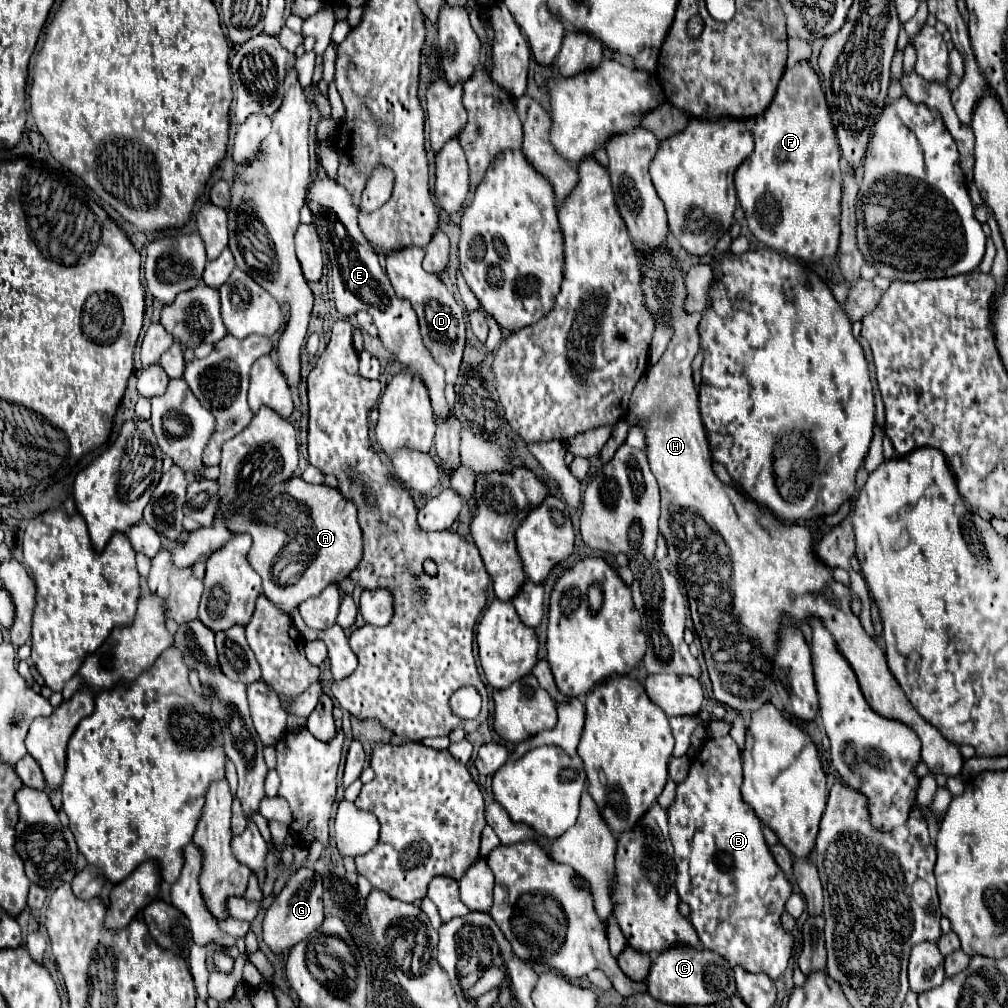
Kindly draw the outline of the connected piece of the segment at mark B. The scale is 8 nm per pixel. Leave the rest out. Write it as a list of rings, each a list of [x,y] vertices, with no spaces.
[[[725,735],[705,741],[689,769],[689,775],[677,785],[675,801],[667,807],[669,839],[675,847],[677,891],[681,901],[691,907],[689,919],[705,949],[719,953],[731,961],[733,967],[743,965],[751,973],[765,973],[775,981],[785,973],[793,949],[793,937],[785,933],[781,925],[783,907],[791,897],[791,883],[765,843],[761,819],[741,799],[741,777],[741,751],[735,741]]]

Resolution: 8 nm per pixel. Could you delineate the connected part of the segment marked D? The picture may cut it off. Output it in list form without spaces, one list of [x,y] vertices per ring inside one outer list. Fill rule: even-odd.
[[[407,247],[399,253],[393,253],[387,257],[387,275],[391,279],[391,285],[397,293],[397,297],[407,299],[411,307],[415,309],[421,325],[421,337],[427,349],[431,351],[437,365],[445,369],[445,381],[449,385],[455,385],[455,377],[459,377],[459,367],[463,361],[465,351],[465,319],[463,309],[451,295],[451,291],[445,287],[439,275],[427,273],[423,269],[423,257],[425,251],[421,247]]]

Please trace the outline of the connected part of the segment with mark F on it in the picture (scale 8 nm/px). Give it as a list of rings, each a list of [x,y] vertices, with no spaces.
[[[807,61],[785,71],[771,109],[755,121],[755,151],[735,173],[737,199],[751,233],[785,257],[807,263],[833,257],[841,237],[841,149],[821,81]]]

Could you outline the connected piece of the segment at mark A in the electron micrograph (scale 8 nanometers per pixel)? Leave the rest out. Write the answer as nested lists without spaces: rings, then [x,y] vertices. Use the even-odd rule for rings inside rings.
[[[291,477],[283,485],[275,485],[259,505],[253,505],[251,517],[235,517],[231,521],[233,533],[249,533],[253,537],[249,563],[263,579],[263,595],[291,613],[301,601],[317,597],[329,583],[339,583],[361,559],[361,529],[357,523],[357,509],[337,489],[327,485],[309,485],[301,477]]]

